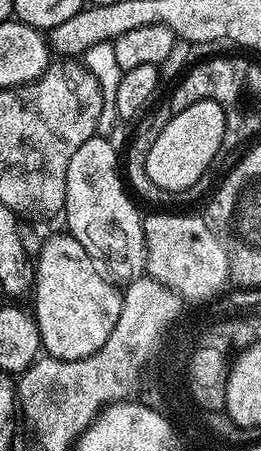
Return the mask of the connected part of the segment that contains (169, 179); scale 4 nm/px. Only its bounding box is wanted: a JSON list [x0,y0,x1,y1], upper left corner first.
[146,100,223,194]

